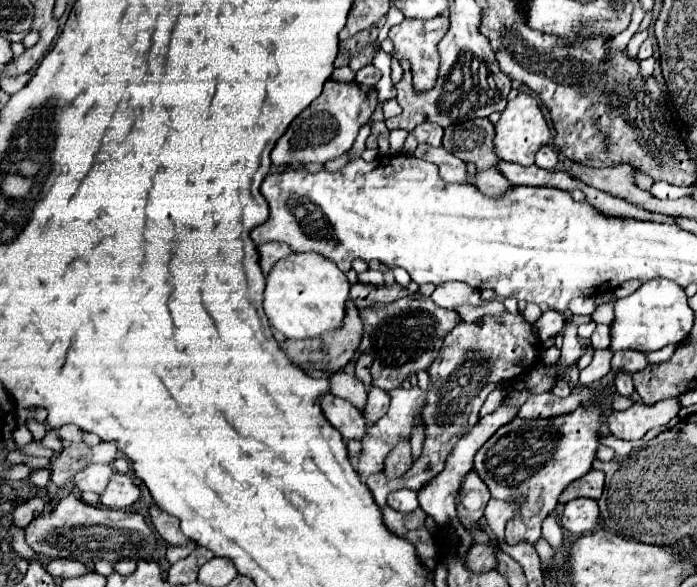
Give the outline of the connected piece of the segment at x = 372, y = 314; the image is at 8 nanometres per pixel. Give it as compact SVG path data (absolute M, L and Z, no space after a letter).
M400 298L390 304L374 304L370 308L360 308L360 318L364 324L364 336L352 364L356 364L360 352L370 354L374 358L370 368L372 384L386 392L398 388L410 372L430 368L444 336L462 322L454 310L440 308L430 298Z

